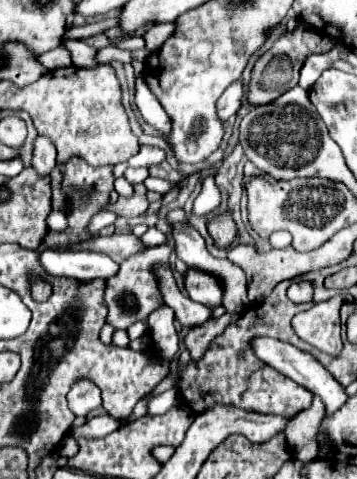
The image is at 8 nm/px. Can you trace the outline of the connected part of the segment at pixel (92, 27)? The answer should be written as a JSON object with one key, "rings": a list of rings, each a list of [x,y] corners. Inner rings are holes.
{"rings":[[[112,18],[112,20],[98,22],[98,24],[86,24],[86,26],[67,29],[62,38],[61,44],[64,43],[65,39],[85,39],[88,38],[88,36],[92,36],[92,34],[96,34],[96,32],[100,32],[100,30],[104,30],[104,28],[114,28],[114,26],[116,26],[116,20]]]}

